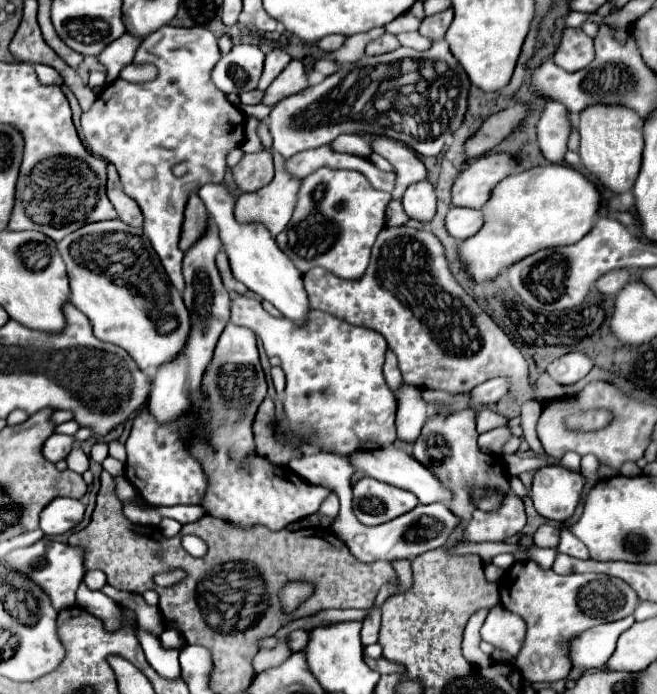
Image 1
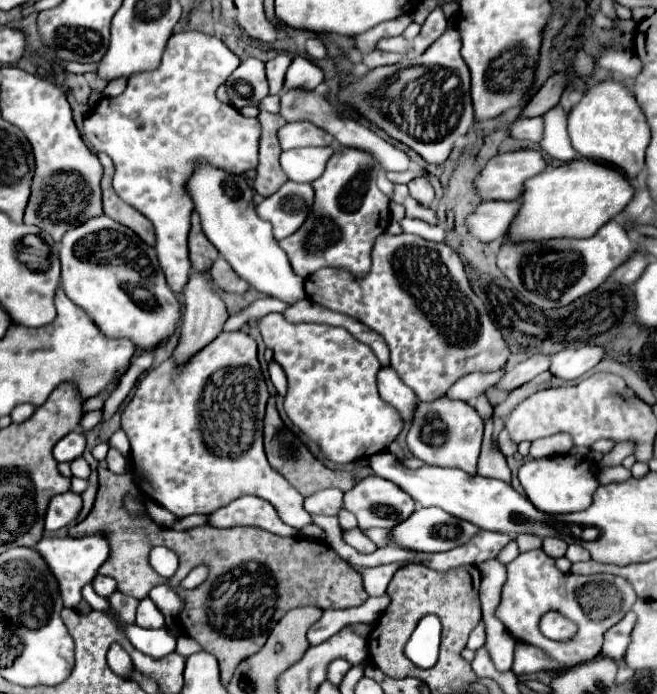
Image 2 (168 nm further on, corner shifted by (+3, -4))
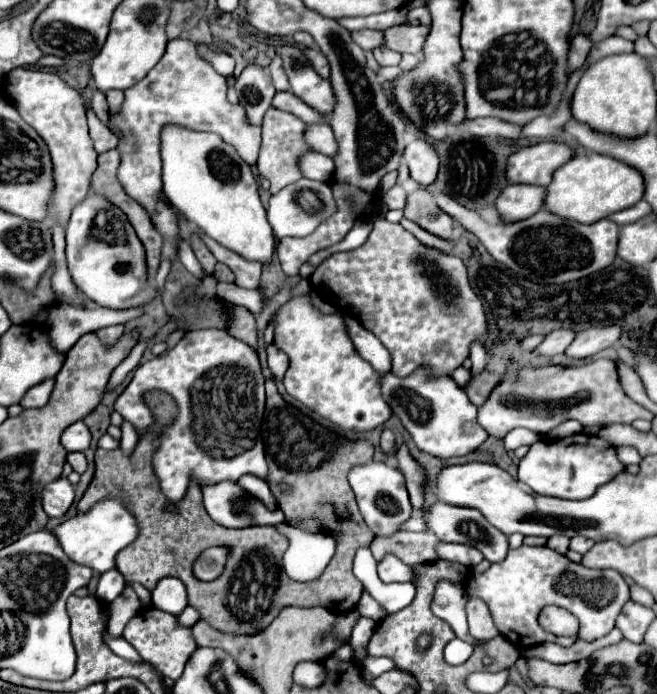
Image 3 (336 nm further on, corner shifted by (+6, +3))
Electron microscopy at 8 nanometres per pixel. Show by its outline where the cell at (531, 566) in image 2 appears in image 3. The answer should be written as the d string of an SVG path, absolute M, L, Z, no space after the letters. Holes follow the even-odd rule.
M523 544L509 550L507 558L499 564L491 564L489 570L481 574L473 572L467 582L467 594L485 600L497 630L507 640L547 640L561 646L571 646L575 638L561 638L541 630L537 624L539 610L547 604L571 608L581 624L579 638L593 642L613 630L623 604L629 600L629 586L617 570L589 570L547 546Z

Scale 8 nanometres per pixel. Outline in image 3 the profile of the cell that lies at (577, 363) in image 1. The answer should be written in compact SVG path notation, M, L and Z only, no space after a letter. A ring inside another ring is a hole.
M605 326L605 328L589 328L585 332L579 332L573 340L573 344L569 344L569 350L565 350L567 356L571 358L591 358L597 352L613 346L617 342L621 334L621 326Z

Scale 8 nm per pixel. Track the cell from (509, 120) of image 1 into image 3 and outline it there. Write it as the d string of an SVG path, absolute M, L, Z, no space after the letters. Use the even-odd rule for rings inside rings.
M577 34L577 36L571 40L569 56L567 56L567 74L569 74L569 76L583 66L589 48L591 48L591 40L589 40L587 36L583 36L583 34Z

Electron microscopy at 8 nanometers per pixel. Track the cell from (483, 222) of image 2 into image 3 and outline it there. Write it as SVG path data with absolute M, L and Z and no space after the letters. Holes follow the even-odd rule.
M509 184L505 192L497 196L495 210L501 220L517 222L533 216L543 208L543 186L527 186L527 184Z

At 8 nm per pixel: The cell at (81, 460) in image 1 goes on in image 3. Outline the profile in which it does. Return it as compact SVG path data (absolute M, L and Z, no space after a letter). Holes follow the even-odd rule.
M71 452L71 454L67 454L67 462L69 462L69 464L73 466L73 470L79 472L79 474L83 474L85 468L87 468L87 464L85 464L85 454L83 454L83 452Z

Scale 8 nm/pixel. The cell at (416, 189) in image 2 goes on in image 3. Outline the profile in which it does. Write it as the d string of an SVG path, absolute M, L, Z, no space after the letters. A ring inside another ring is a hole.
M413 140L405 152L405 162L409 166L409 174L415 182L421 186L433 184L437 178L437 168L439 168L439 158L435 152L435 146L429 140Z

